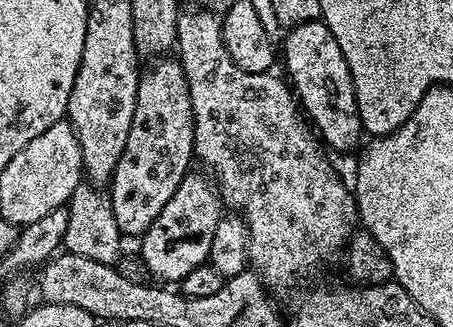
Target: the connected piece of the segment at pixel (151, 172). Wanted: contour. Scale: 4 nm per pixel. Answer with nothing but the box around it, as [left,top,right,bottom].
[108,57,194,237]

